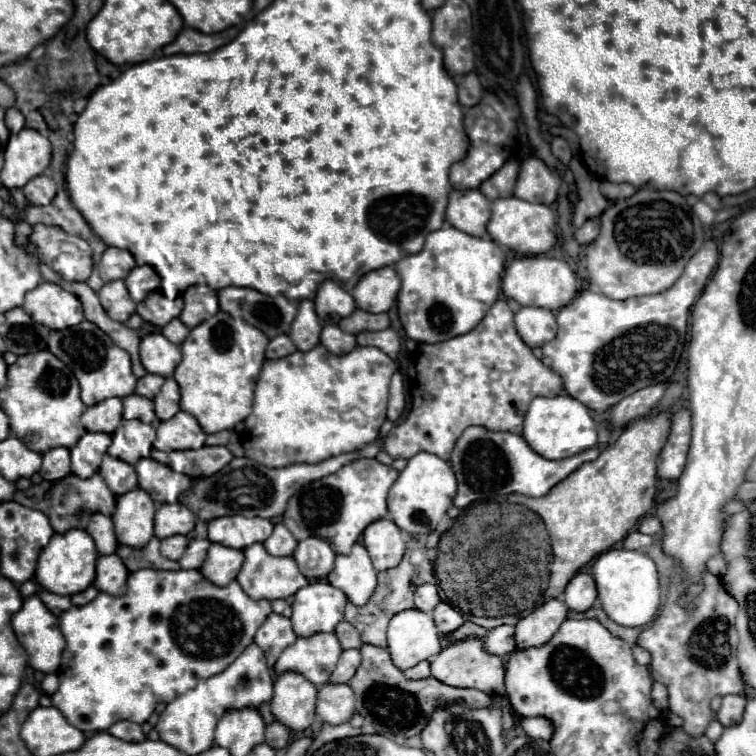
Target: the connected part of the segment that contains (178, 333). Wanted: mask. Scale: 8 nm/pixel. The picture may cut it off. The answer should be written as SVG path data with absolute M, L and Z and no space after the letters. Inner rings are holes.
M172 319L166 327L162 327L162 335L166 335L166 339L170 339L176 345L182 345L182 339L186 339L188 333L190 329L180 319Z

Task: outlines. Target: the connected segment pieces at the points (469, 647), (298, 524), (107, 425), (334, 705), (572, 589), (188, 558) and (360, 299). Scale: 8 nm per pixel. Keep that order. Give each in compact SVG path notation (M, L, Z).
M468 637L464 641L450 643L430 661L432 677L452 687L474 687L488 695L504 695L504 663L500 657L490 655L482 649L482 639Z
M374 457L354 459L354 463L346 463L346 467L340 467L334 475L308 483L302 491L294 493L282 515L282 523L298 541L320 537L326 539L336 553L348 555L362 531L388 515L386 497L398 475L392 465L384 465Z
M112 397L104 399L102 403L96 403L88 407L88 411L82 415L82 425L86 431L102 431L112 433L122 421L122 401Z
M326 683L318 691L316 715L328 725L350 721L354 715L354 691L350 689L350 685Z
M578 573L566 585L562 601L572 611L588 611L596 603L596 585L588 573Z
M192 539L190 545L186 547L182 559L178 561L182 565L182 569L200 569L206 559L208 547L210 547L208 539Z
M382 267L366 273L354 287L352 295L358 309L370 313L386 313L396 301L398 287L400 279L396 271L392 267Z

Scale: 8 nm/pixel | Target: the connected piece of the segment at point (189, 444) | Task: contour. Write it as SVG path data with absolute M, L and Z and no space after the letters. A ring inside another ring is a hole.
M176 413L172 419L162 421L158 425L158 437L154 447L160 451L176 451L176 449L200 449L206 441L206 433L198 425L198 421L190 413Z

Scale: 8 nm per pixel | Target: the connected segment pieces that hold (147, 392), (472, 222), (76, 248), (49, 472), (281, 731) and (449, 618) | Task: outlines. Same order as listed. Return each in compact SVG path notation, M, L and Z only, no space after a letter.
M144 375L142 379L138 379L136 393L142 397L148 397L148 399L154 399L154 395L158 395L158 391L162 389L164 381L166 379L160 375Z
M476 189L452 191L446 207L446 221L468 235L486 237L486 223L490 221L490 201Z
M34 225L30 241L36 245L42 261L52 267L56 273L60 273L66 281L86 281L92 273L92 247L76 235L64 233L60 227L46 227L46 225Z
M56 447L44 453L40 475L46 481L58 481L70 475L70 451L66 447Z
M274 721L266 727L266 743L274 749L284 749L290 743L290 731L282 723Z
M438 603L438 607L432 611L432 619L434 619L434 623L436 623L436 627L442 635L448 635L448 633L456 631L464 623L462 613L458 613L448 603Z

